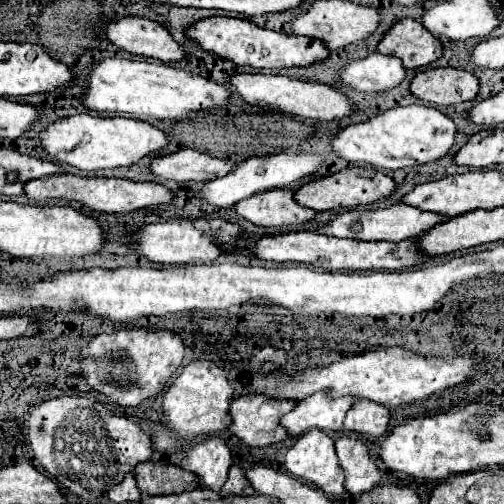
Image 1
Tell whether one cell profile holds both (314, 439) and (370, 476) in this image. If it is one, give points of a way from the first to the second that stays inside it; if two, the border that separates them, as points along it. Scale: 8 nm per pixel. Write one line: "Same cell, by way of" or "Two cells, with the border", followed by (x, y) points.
Two cells, with the border (334, 438), (335, 452), (337, 453), (337, 458), (339, 459), (339, 466), (340, 469), (343, 469), (344, 472), (344, 489), (346, 491)

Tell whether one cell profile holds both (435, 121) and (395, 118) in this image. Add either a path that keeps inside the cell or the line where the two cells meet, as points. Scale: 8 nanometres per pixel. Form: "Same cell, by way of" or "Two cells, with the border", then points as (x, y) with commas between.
Same cell, by way of (423, 114)

